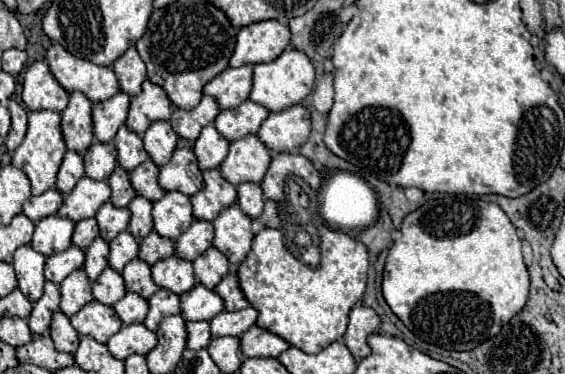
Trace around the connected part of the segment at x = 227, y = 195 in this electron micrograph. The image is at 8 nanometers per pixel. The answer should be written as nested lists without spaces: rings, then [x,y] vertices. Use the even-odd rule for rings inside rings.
[[[219,169],[203,171],[203,181],[205,181],[205,187],[191,197],[193,215],[197,219],[213,221],[221,213],[221,209],[237,201],[237,189],[223,179]]]

